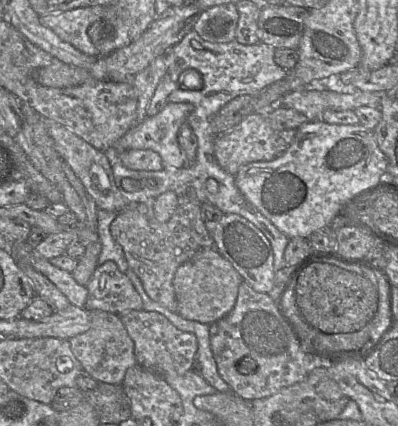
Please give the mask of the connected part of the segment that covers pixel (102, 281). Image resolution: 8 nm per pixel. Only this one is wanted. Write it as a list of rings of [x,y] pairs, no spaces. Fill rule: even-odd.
[[[112,261],[98,265],[86,285],[85,309],[101,310],[121,315],[143,310],[142,298],[130,279]]]

